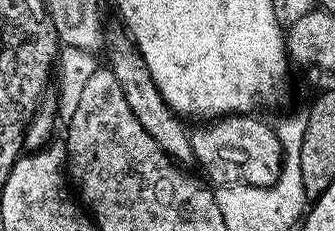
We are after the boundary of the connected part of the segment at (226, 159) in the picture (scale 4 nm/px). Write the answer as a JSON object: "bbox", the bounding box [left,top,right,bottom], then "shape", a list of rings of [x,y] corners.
{"bbox":[189,114,283,188],"shape":[[[238,114],[218,119],[216,122],[205,122],[202,128],[193,128],[189,141],[193,147],[194,161],[205,167],[204,175],[208,183],[213,186],[232,186],[242,184],[248,188],[272,188],[274,182],[281,176],[281,166],[283,163],[283,153],[281,143],[277,137],[274,125],[264,124],[261,120],[256,120],[253,114]]]}

